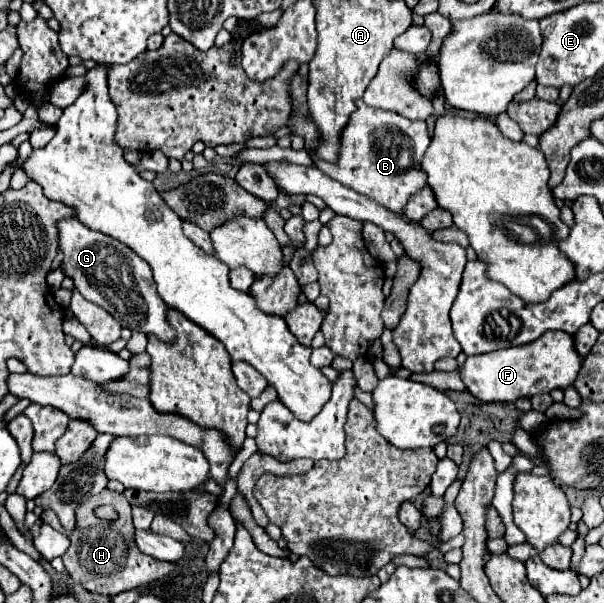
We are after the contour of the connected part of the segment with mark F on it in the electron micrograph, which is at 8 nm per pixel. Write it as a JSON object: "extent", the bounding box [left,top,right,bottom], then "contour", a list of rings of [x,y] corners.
{"extent":[461,332,583,402],"contour":[[[545,332],[541,340],[533,344],[521,344],[521,348],[507,348],[489,354],[467,356],[461,366],[461,378],[467,390],[481,402],[515,402],[521,396],[535,396],[551,392],[553,388],[569,388],[577,380],[583,356],[573,344],[573,336],[567,332]]]}

